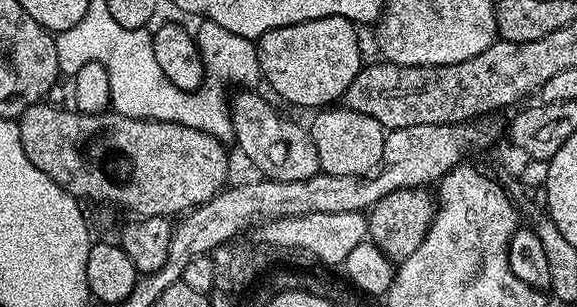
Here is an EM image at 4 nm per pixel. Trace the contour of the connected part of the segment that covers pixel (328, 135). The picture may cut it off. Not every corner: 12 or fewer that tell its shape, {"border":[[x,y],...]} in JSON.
{"border":[[325,107],[308,130],[321,172],[363,177],[387,130],[371,115]]}

